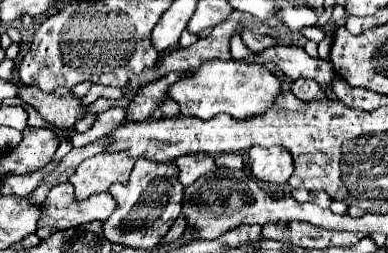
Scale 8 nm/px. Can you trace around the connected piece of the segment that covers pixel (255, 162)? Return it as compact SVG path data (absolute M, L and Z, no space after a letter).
M252 147L248 151L250 171L256 179L268 183L286 183L294 171L292 155L280 147Z

